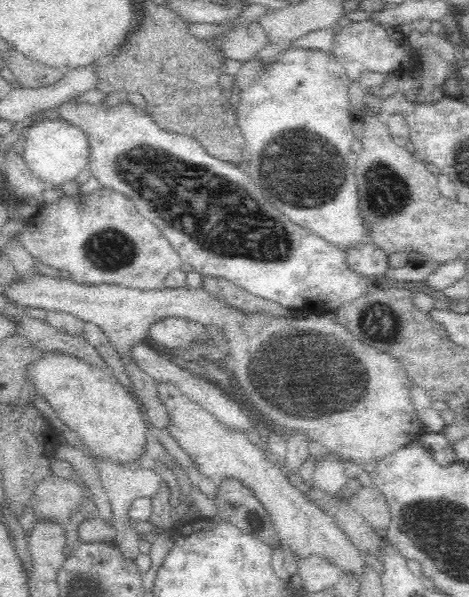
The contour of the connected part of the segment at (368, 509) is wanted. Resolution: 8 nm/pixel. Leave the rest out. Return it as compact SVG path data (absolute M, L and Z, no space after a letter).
M373 486L363 487L347 500L349 506L358 512L373 528L387 530L392 524L390 510L384 496Z

